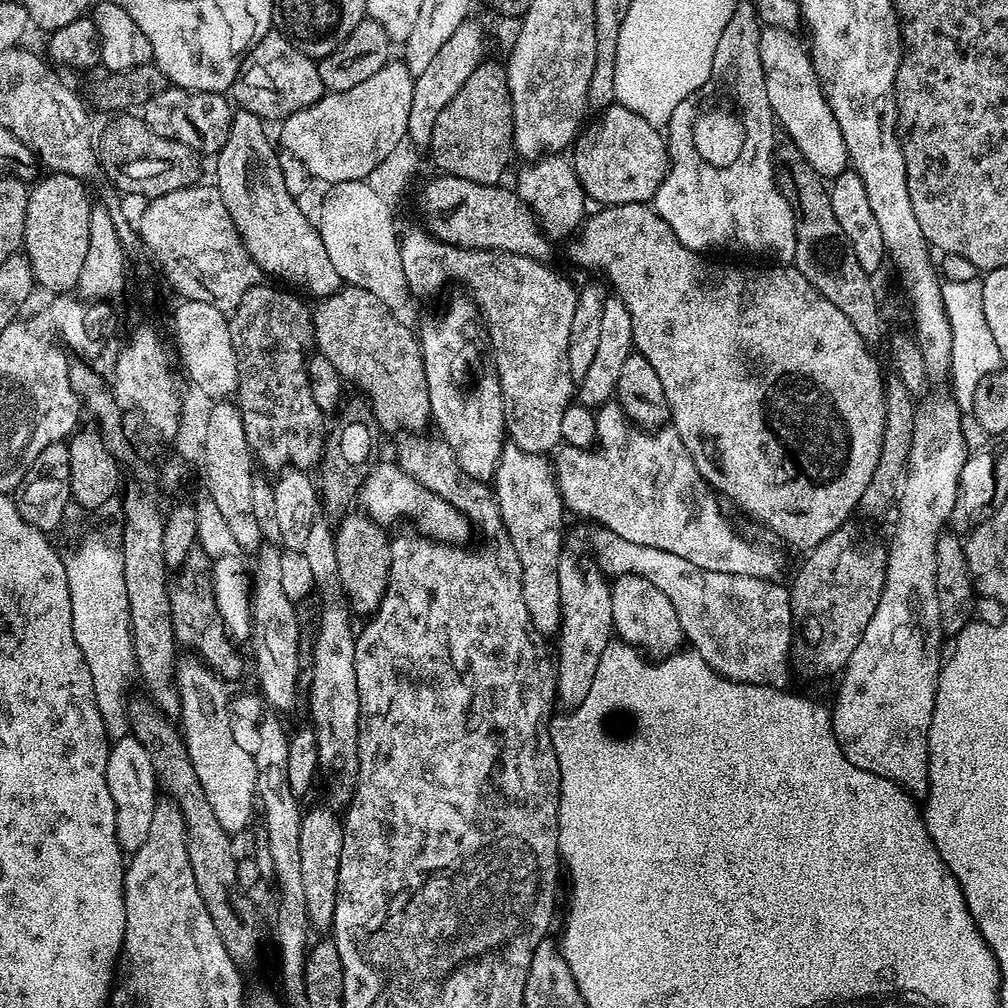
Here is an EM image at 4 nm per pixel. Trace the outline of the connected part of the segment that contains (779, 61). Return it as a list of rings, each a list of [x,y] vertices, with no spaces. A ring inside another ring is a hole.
[[[761,27],[758,38],[758,54],[762,54],[762,74],[766,78],[766,95],[770,97],[772,112],[776,115],[776,123],[786,135],[792,139],[797,148],[799,159],[805,160],[821,178],[835,178],[849,167],[846,142],[838,124],[828,106],[828,99],[824,97],[824,86],[816,76],[812,65],[812,57],[803,39],[799,40],[796,32],[785,28]]]

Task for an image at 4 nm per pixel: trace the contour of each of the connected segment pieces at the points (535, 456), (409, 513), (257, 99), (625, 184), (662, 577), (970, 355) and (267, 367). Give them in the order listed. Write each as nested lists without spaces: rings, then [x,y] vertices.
[[[515,442],[505,443],[494,477],[494,499],[500,508],[500,521],[508,531],[514,550],[518,554],[518,562],[522,566],[522,598],[526,602],[526,610],[530,610],[530,622],[541,637],[555,637],[560,630],[562,618],[562,606],[559,604],[558,566],[561,553],[566,548],[564,536],[560,533],[564,528],[566,509],[556,485],[553,461],[547,455],[520,450]]]
[[[399,463],[379,464],[369,471],[358,493],[359,503],[364,503],[362,508],[369,518],[381,526],[389,526],[396,519],[413,520],[421,536],[436,540],[439,544],[460,546],[467,541],[464,539],[468,536],[470,525],[463,512],[450,502],[438,498],[438,494],[423,488],[409,472],[400,469]]]
[[[270,30],[240,61],[240,71],[236,74],[230,96],[241,109],[260,116],[264,122],[279,122],[291,112],[318,102],[325,92],[317,61],[302,54],[302,50],[295,48],[280,32]]]
[[[618,102],[601,111],[598,118],[596,125],[590,122],[581,129],[570,154],[585,195],[602,206],[649,203],[668,172],[667,139],[655,125]]]
[[[593,527],[592,552],[605,577],[641,576],[670,598],[681,623],[683,639],[718,674],[743,684],[768,684],[787,689],[794,629],[788,588],[775,579],[750,578],[746,574],[718,574],[702,570],[678,554],[626,542],[610,530]]]
[[[976,278],[969,280],[952,280],[941,283],[940,290],[946,314],[952,312],[950,322],[950,334],[952,335],[952,349],[950,350],[950,362],[947,375],[952,376],[952,389],[950,395],[961,409],[968,410],[973,407],[975,390],[989,375],[1001,367],[1002,361],[998,354],[998,346],[994,342],[994,334],[990,334],[990,326],[986,325],[986,314],[982,313],[982,290],[976,292],[976,287],[981,281]]]
[[[256,284],[246,290],[239,306],[229,315],[230,340],[237,360],[236,405],[246,432],[248,448],[253,457],[272,470],[293,468],[308,470],[315,467],[322,458],[325,413],[317,406],[310,393],[306,359],[313,347],[313,318],[309,305],[305,305],[289,289]]]

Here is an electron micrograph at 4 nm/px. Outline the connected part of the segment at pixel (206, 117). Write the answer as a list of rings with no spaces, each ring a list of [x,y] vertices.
[[[168,86],[164,92],[154,94],[142,106],[142,119],[150,130],[154,130],[154,133],[162,135],[163,138],[185,143],[199,154],[206,154],[206,152],[216,154],[222,150],[230,132],[233,113],[234,108],[227,95],[219,92],[187,92],[185,88],[175,86]]]

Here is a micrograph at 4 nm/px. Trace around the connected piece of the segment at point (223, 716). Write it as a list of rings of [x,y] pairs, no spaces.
[[[193,660],[194,662],[184,661],[177,667],[176,685],[179,687],[180,714],[182,722],[180,730],[182,733],[182,744],[186,746],[186,754],[190,760],[192,775],[199,780],[200,791],[206,794],[206,800],[210,803],[210,808],[214,816],[218,819],[218,824],[228,832],[230,836],[242,831],[250,822],[257,803],[257,784],[256,770],[251,763],[248,753],[239,750],[232,750],[232,744],[228,742],[230,729],[238,729],[242,726],[242,720],[249,720],[254,716],[261,706],[255,693],[248,692],[226,692],[228,682],[219,674],[214,672],[206,664]]]

